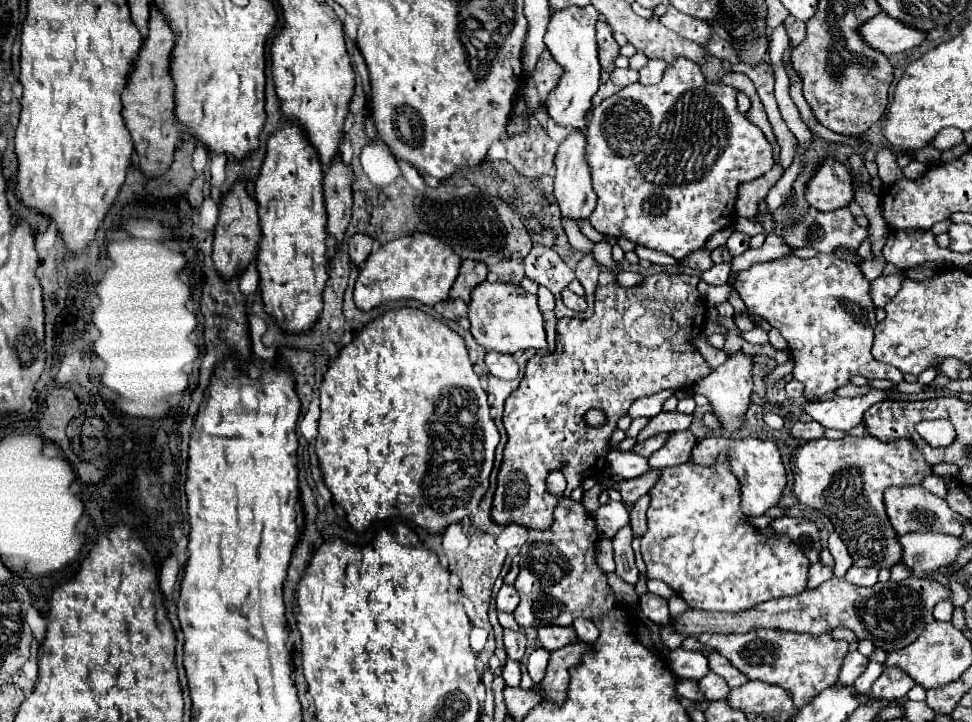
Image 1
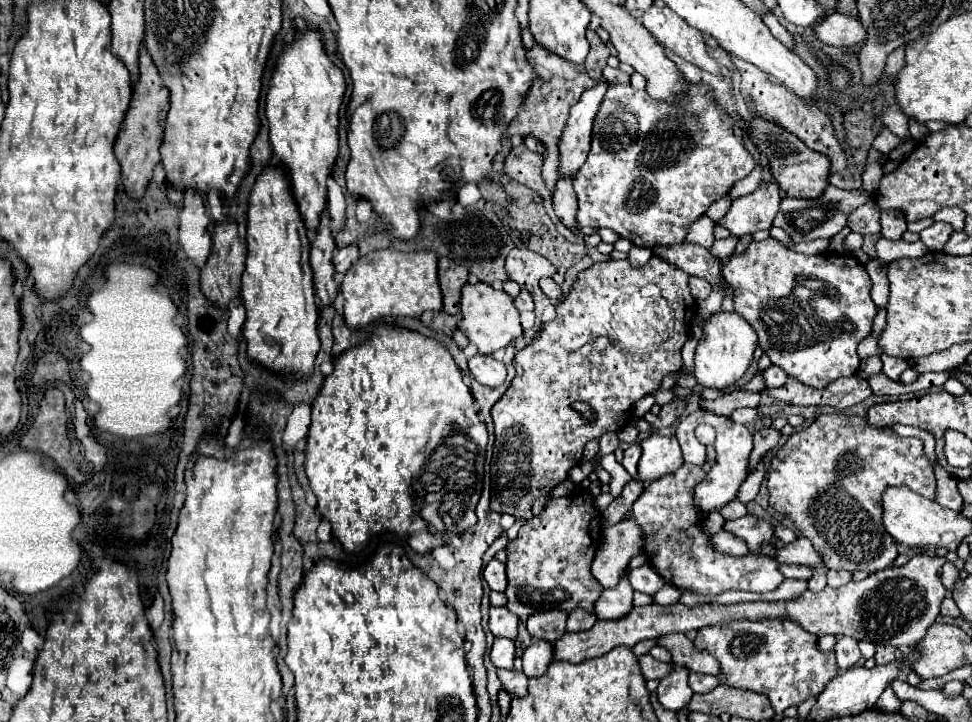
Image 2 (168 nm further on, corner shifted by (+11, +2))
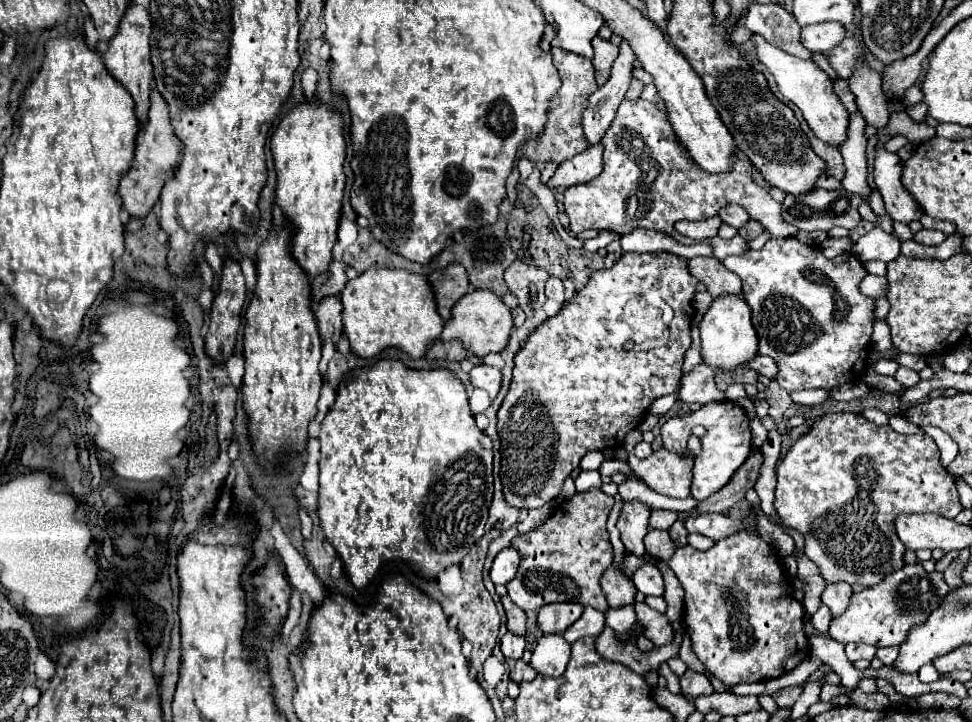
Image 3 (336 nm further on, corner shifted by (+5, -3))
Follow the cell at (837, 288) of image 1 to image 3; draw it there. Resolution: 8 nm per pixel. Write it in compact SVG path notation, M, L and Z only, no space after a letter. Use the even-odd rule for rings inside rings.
M771 238L761 250L751 250L741 256L727 256L723 264L743 282L743 298L753 312L759 352L777 362L777 382L781 388L787 392L813 388L833 390L841 384L857 380L863 374L875 322L875 300L859 290L859 282L867 276L867 270L857 256L841 254L827 260L819 248L799 244L795 238Z

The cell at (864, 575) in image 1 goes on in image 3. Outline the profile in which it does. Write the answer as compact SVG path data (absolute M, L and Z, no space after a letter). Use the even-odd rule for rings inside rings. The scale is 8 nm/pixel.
M831 582L831 584L827 584L821 600L823 600L823 604L829 606L831 614L837 616L845 610L845 606L849 606L849 596L851 594L853 594L853 590L847 582Z

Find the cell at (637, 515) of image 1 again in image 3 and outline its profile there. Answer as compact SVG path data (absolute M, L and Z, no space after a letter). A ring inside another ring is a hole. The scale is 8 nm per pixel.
M623 562L611 564L603 572L603 576L601 576L601 588L603 588L603 592L607 596L607 602L609 602L611 608L635 602L637 590L633 586L633 580L625 574Z

